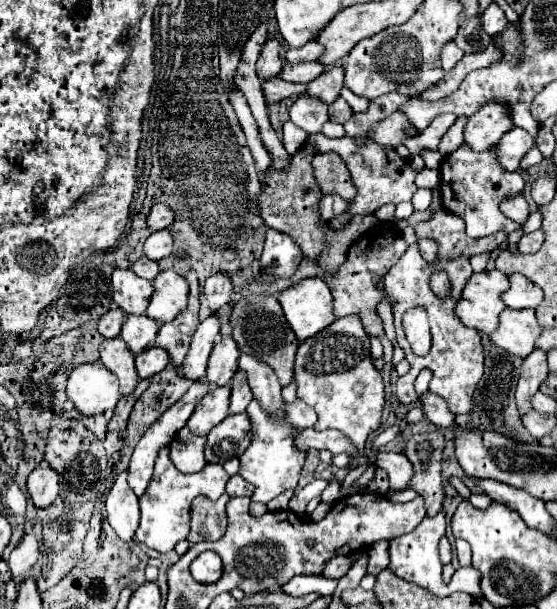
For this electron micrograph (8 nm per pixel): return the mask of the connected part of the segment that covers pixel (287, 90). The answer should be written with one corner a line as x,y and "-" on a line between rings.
274,77
274,79
266,79
266,81
262,83
262,91
264,91
266,103
270,105
270,103
278,103
278,101
282,101
284,97
304,93
304,91
306,91
306,85
288,83
288,81
284,81
282,77

